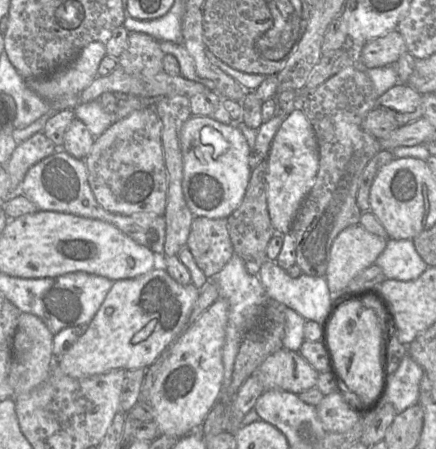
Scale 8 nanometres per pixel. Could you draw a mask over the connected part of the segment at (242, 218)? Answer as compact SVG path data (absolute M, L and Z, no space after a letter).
M268 159L262 160L252 171L244 198L239 207L227 218L227 225L234 251L244 261L254 260L258 265L267 258L266 250L276 230L268 211Z

